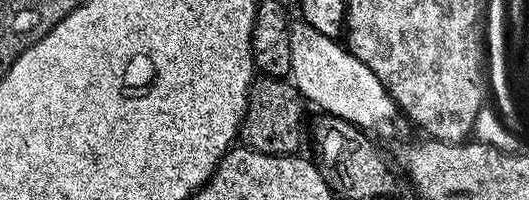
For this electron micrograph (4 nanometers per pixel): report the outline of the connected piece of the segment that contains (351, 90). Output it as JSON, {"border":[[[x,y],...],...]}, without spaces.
{"border":[[[301,18],[291,21],[289,34],[290,76],[303,99],[313,107],[316,105],[319,111],[344,118],[363,130],[371,130],[370,128],[397,118],[397,104],[386,93],[383,83],[364,62],[352,55],[343,43],[328,38],[327,35],[308,26]]]}

